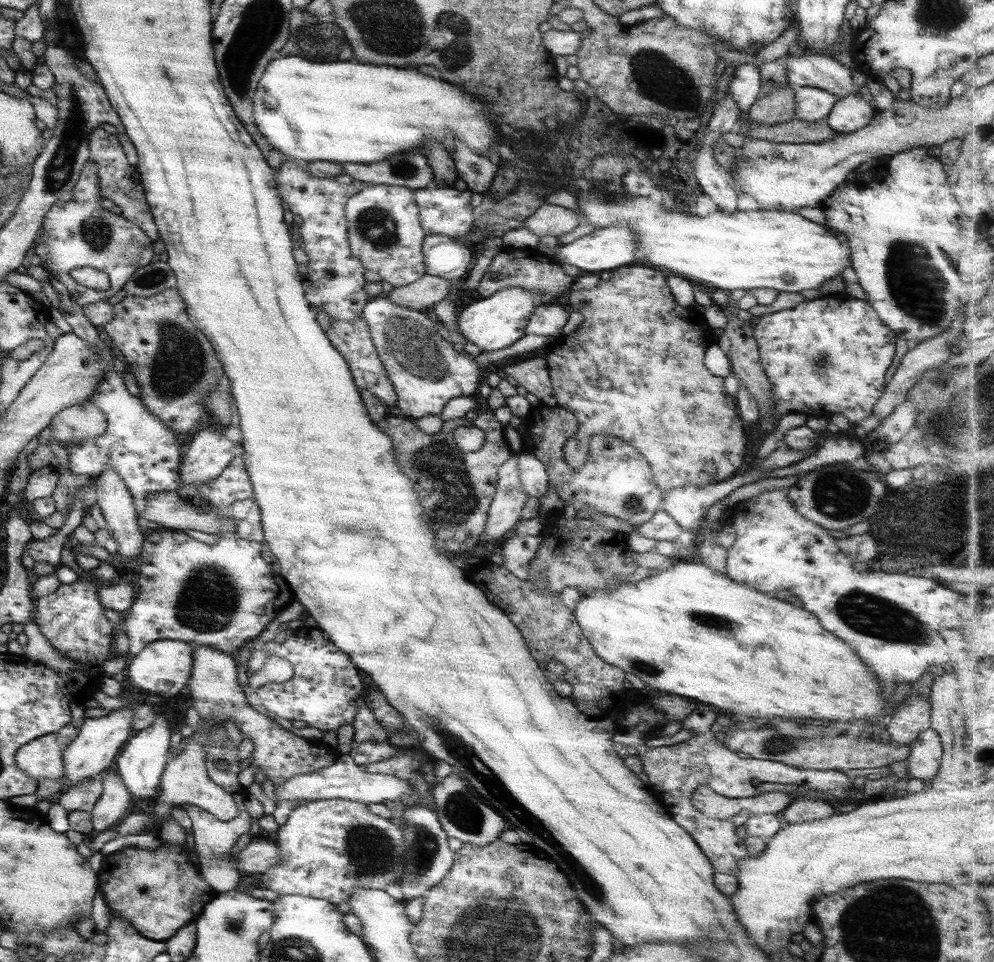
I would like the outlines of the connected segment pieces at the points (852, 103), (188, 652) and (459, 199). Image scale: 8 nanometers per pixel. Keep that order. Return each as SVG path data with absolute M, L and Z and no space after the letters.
M857 94L838 98L823 119L827 127L837 134L851 133L865 126L874 117L876 109Z
M155 640L129 657L125 677L133 686L150 694L167 698L184 690L192 667L193 646L176 640Z
M436 187L435 189L419 188L413 190L413 200L417 205L419 220L426 235L440 234L457 239L463 238L471 231L474 221L471 213L472 206L469 204L471 192L469 190L459 191L451 187Z

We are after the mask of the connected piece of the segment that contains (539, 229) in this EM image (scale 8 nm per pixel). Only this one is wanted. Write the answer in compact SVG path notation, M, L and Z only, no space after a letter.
M547 202L524 220L524 229L533 233L537 238L545 235L559 237L565 232L571 232L577 225L575 210Z

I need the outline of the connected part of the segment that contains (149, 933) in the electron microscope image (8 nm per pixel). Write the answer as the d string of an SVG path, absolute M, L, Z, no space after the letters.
M165 841L146 851L125 847L103 855L98 872L98 891L113 913L136 928L136 931L153 942L165 942L179 928L193 923L203 907L218 892L201 877L192 849L168 845Z

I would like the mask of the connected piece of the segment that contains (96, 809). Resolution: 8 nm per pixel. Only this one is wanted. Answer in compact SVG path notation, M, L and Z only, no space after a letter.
M115 771L101 772L101 792L91 807L90 819L95 832L103 832L117 825L125 816L125 808L131 800L129 791Z

